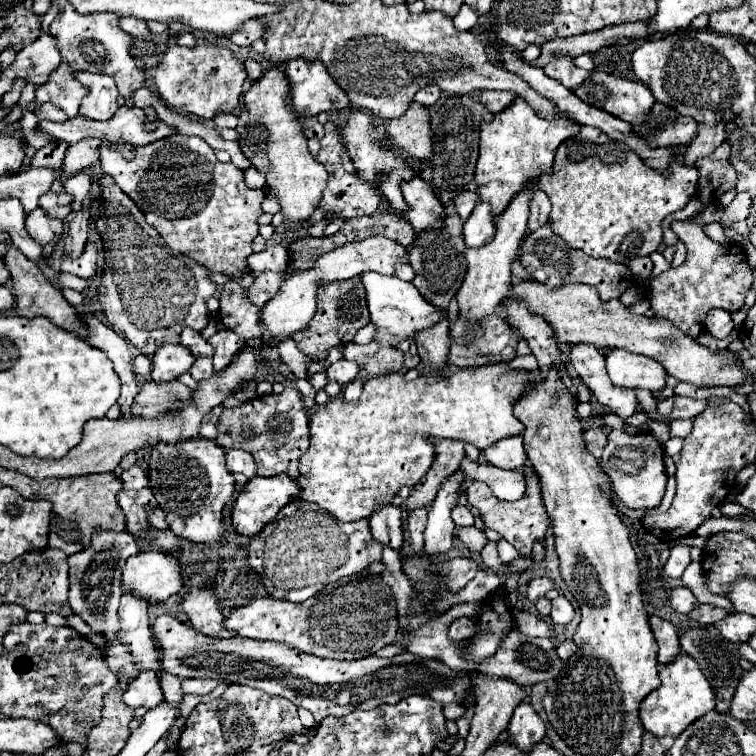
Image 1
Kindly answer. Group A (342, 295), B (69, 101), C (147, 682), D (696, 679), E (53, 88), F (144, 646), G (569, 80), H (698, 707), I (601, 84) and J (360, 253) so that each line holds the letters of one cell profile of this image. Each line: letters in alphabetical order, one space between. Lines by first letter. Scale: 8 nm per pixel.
A
B E
C
D H
F
G
I
J

